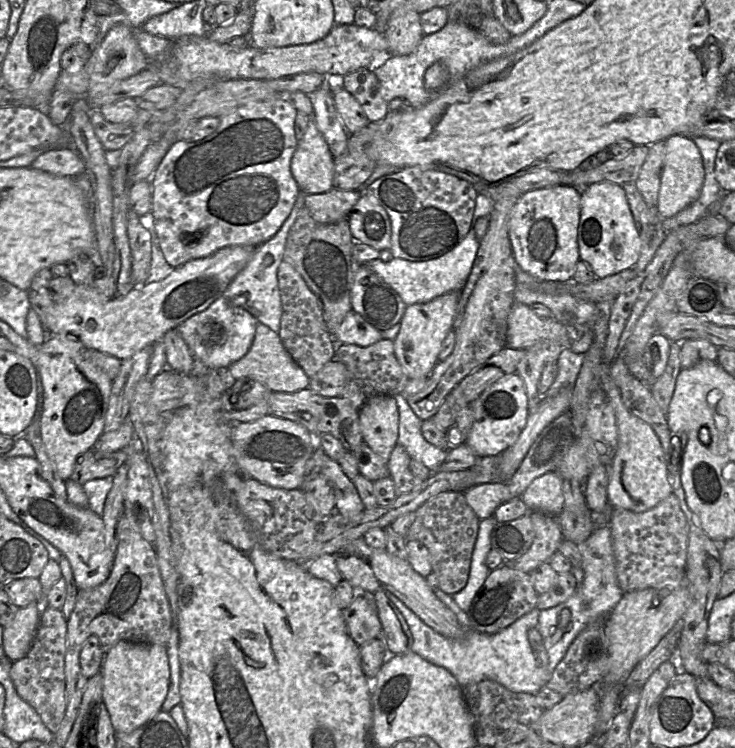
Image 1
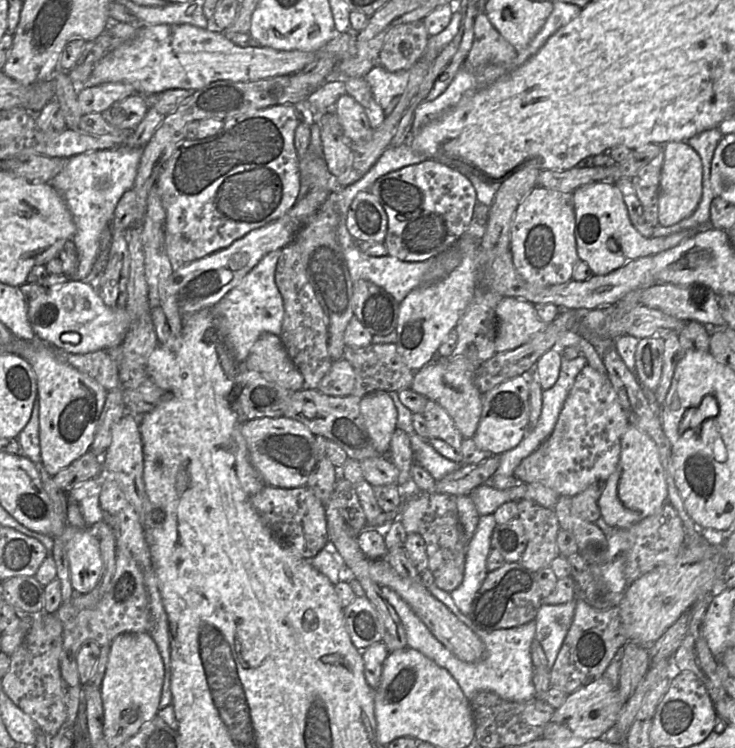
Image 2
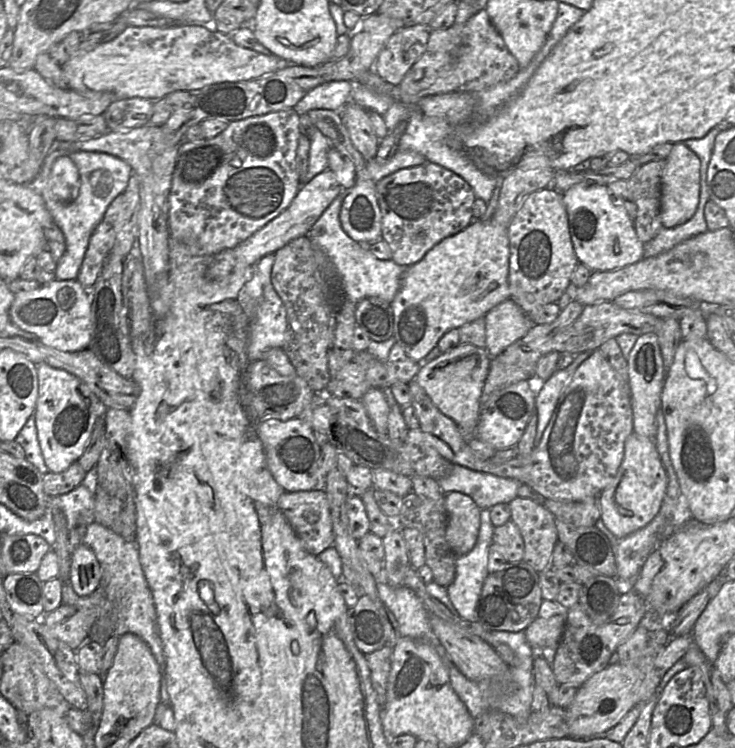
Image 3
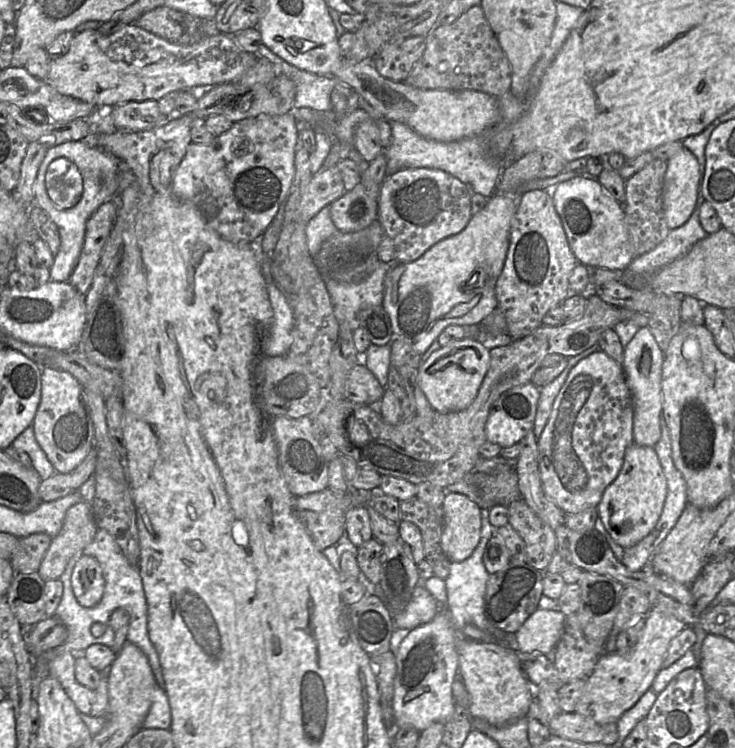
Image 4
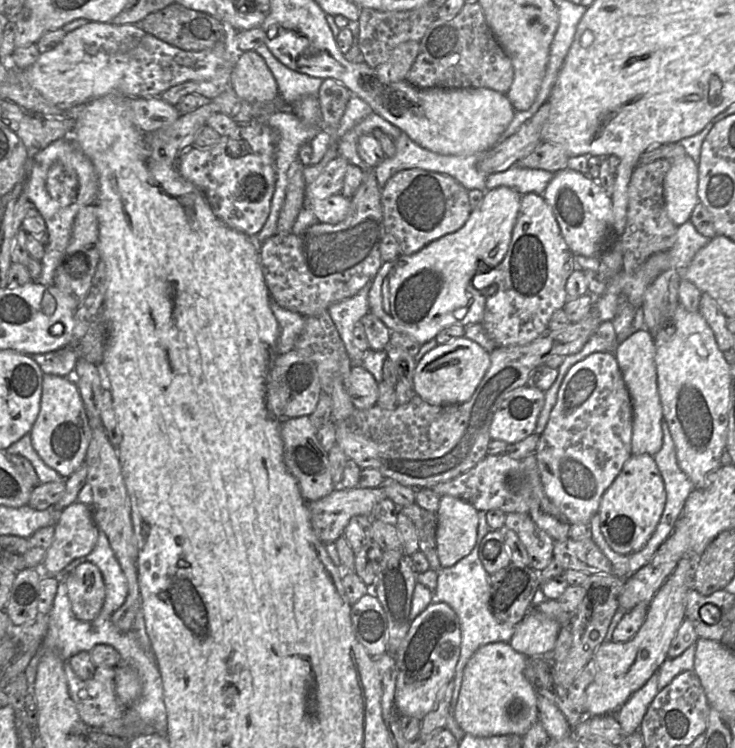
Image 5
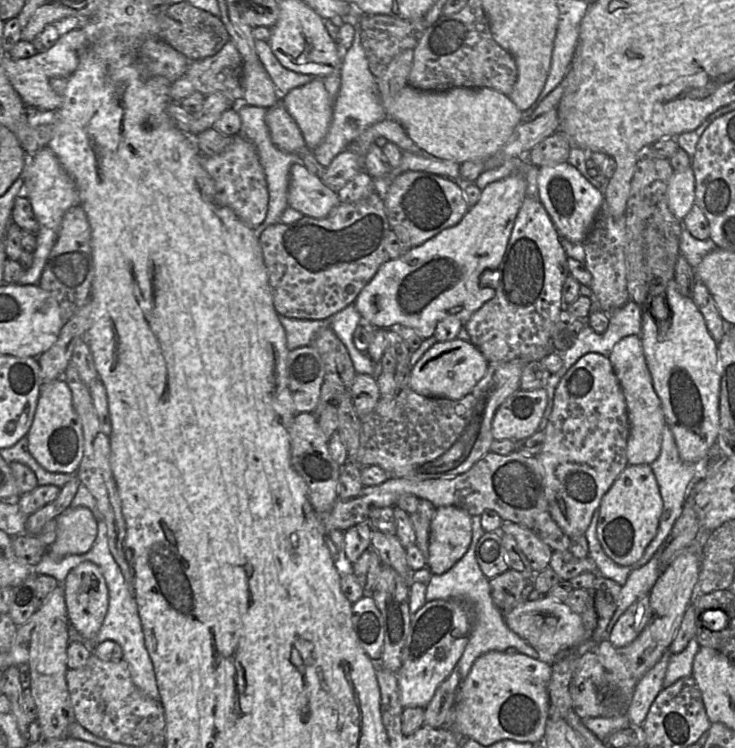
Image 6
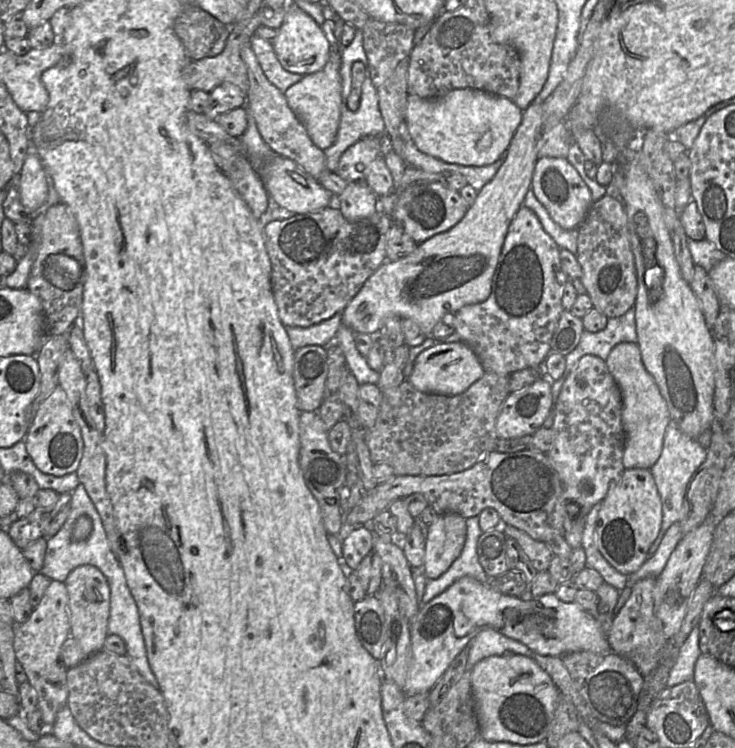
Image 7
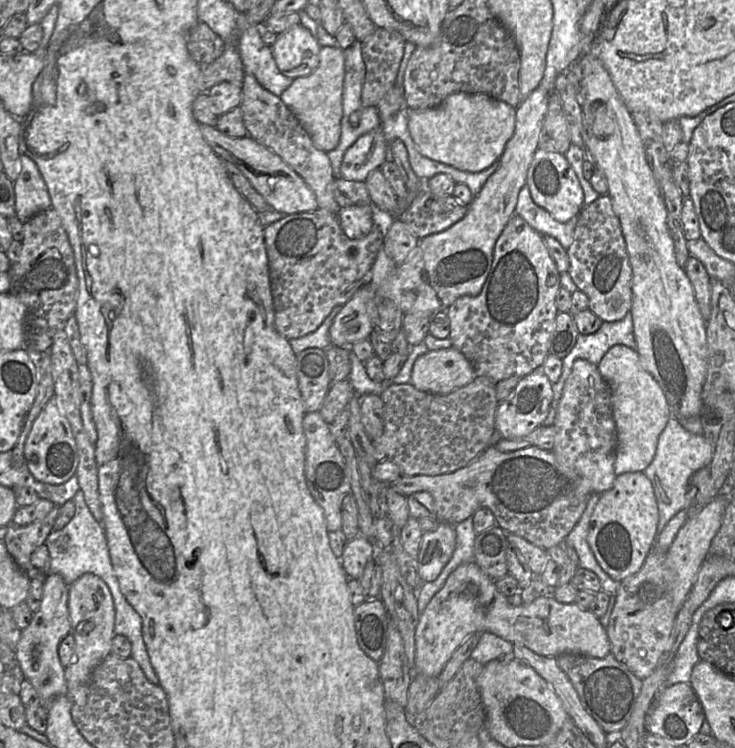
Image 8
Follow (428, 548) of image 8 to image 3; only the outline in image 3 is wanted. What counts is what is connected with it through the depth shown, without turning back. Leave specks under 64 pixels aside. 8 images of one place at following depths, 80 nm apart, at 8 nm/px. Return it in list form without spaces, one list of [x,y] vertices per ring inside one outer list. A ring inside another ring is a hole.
[[[461,492],[445,494],[448,515],[446,542],[456,556],[470,552],[476,544],[480,529],[480,512],[474,500]]]

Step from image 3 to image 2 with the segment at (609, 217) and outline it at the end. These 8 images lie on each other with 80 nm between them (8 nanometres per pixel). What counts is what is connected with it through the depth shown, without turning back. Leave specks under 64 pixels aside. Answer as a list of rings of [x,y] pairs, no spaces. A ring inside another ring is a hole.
[[[613,181],[592,183],[576,189],[573,192],[573,202],[577,254],[594,275],[606,275],[631,261],[666,251],[700,232],[715,229],[707,222],[694,229],[646,238],[632,225],[622,193]]]

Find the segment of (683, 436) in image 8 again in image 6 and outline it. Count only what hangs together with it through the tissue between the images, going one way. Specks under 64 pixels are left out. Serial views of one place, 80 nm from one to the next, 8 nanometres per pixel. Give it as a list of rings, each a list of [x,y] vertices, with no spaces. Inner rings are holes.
[[[665,423],[663,428],[663,438],[660,454],[658,458],[651,464],[651,468],[657,479],[659,490],[662,496],[663,510],[656,536],[648,544],[642,557],[634,565],[630,566],[632,569],[641,567],[646,564],[664,545],[675,522],[682,514],[685,501],[690,495],[692,488],[697,482],[706,477],[706,465],[710,463],[707,461],[707,459],[708,455],[702,461],[695,464],[683,461],[679,455],[672,431],[670,427]]]

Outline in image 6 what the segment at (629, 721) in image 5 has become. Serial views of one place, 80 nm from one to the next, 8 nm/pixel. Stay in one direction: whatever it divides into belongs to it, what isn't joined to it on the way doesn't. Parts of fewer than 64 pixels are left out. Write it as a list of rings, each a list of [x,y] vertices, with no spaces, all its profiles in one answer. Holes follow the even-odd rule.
[[[668,650],[659,662],[650,669],[637,683],[627,715],[631,724],[641,726],[647,713],[663,687],[670,657],[673,654]]]

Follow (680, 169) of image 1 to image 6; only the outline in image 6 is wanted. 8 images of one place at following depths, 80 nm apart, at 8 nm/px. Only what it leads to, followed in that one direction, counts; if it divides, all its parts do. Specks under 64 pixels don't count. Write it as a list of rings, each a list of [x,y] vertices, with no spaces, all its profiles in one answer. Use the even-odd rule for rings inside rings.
[[[692,166],[676,171],[668,185],[668,203],[672,213],[681,222],[696,203],[695,175]]]

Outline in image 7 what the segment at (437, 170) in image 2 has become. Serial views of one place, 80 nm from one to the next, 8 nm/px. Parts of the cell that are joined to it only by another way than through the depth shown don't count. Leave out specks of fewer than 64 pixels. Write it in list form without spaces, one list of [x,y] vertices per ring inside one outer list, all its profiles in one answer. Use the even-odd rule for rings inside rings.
[[[444,180],[417,181],[400,192],[389,217],[392,224],[402,227],[417,244],[421,244],[455,226],[465,216],[468,207],[459,191],[450,189]]]

